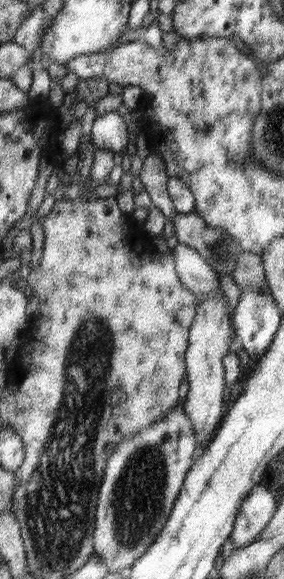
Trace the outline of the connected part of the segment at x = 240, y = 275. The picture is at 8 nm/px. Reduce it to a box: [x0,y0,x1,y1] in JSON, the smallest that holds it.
[231,251,268,289]

